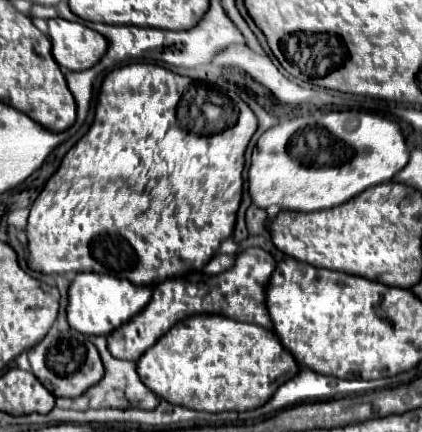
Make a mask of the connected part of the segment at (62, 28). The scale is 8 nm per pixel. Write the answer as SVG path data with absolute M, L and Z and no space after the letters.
M53 18L49 24L49 38L51 38L51 52L55 60L67 70L87 70L101 60L109 42L99 32L91 28L69 22L65 18Z

